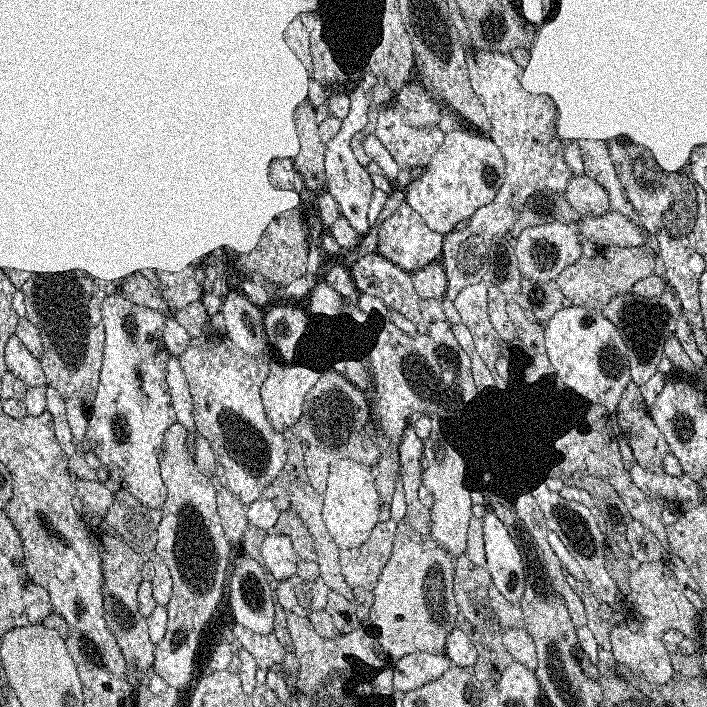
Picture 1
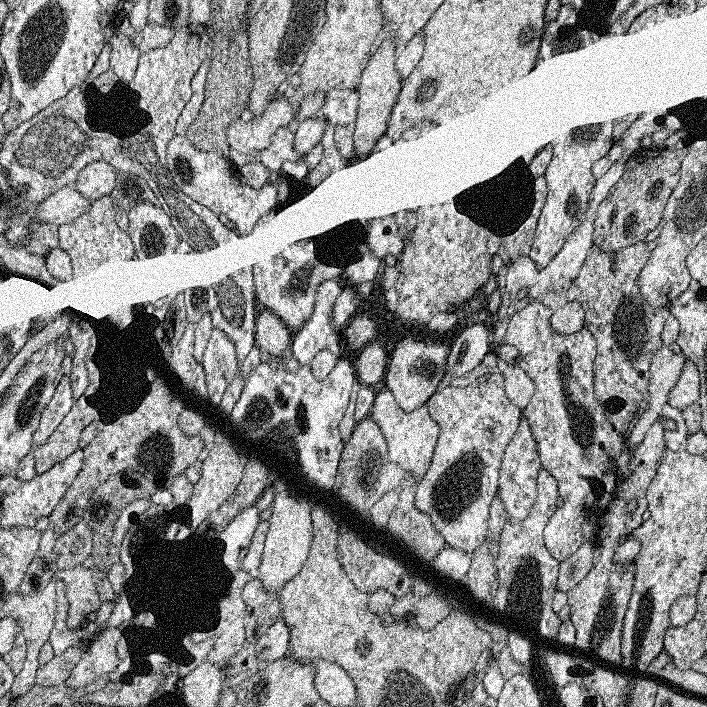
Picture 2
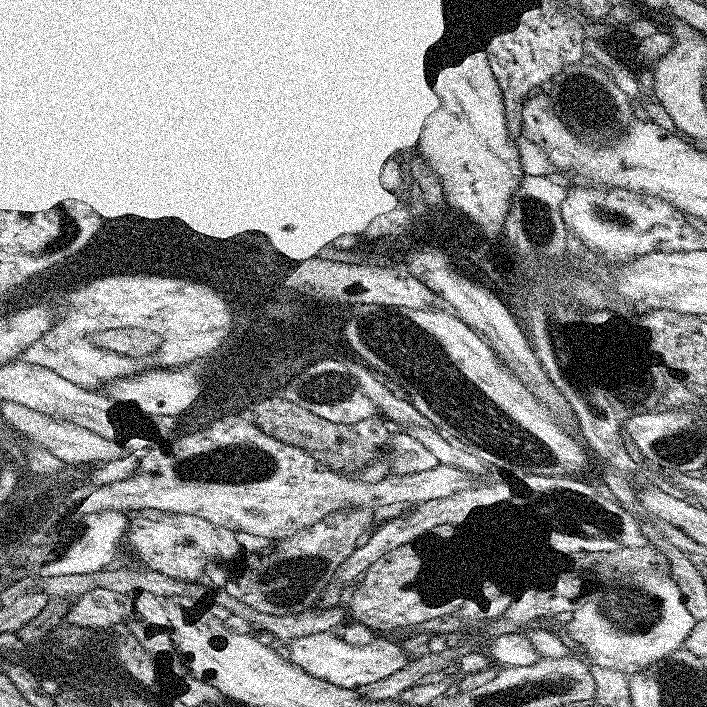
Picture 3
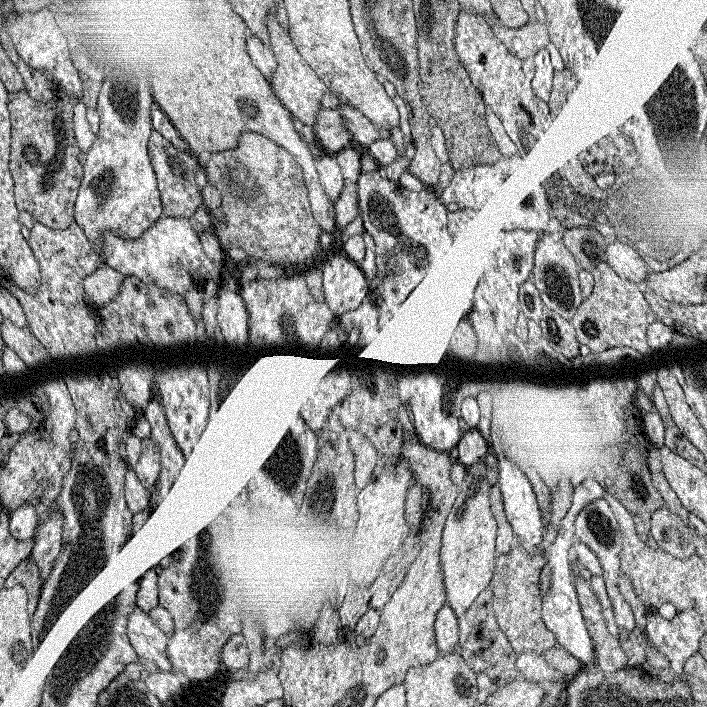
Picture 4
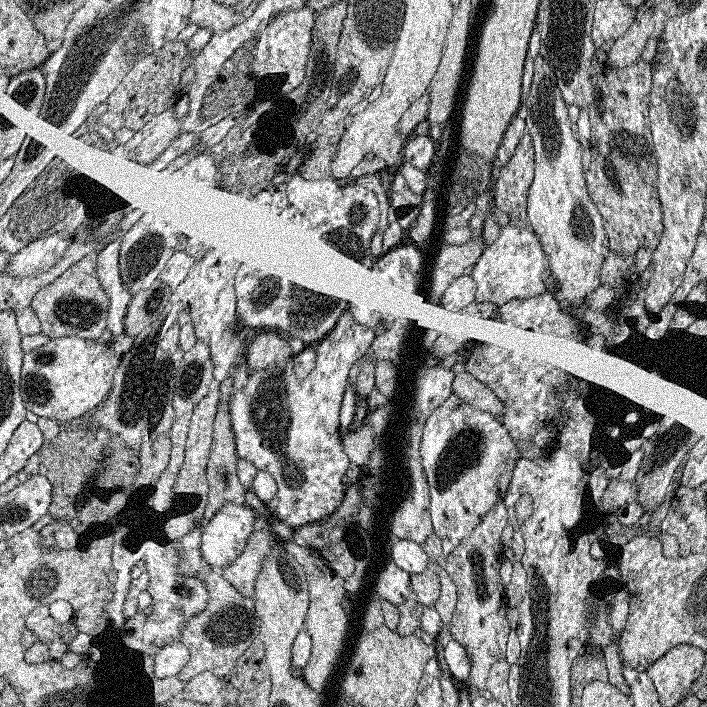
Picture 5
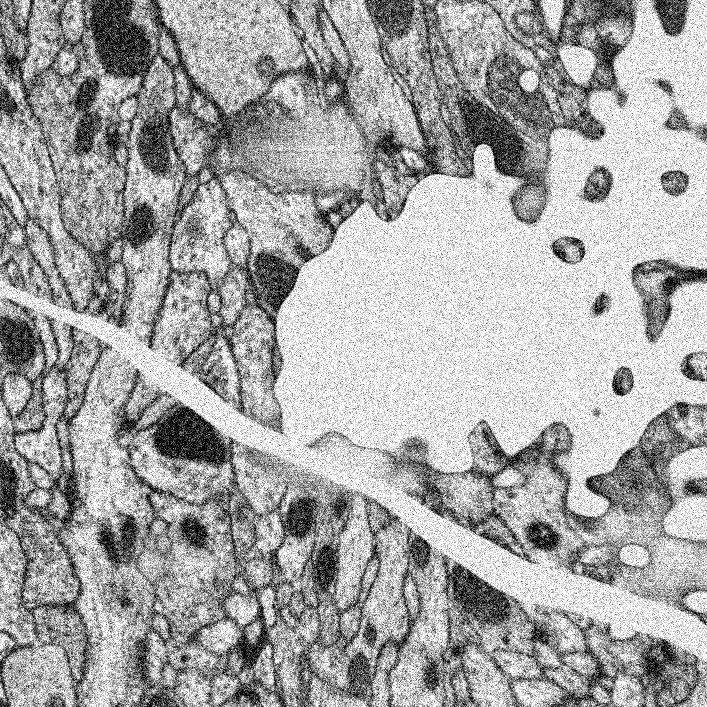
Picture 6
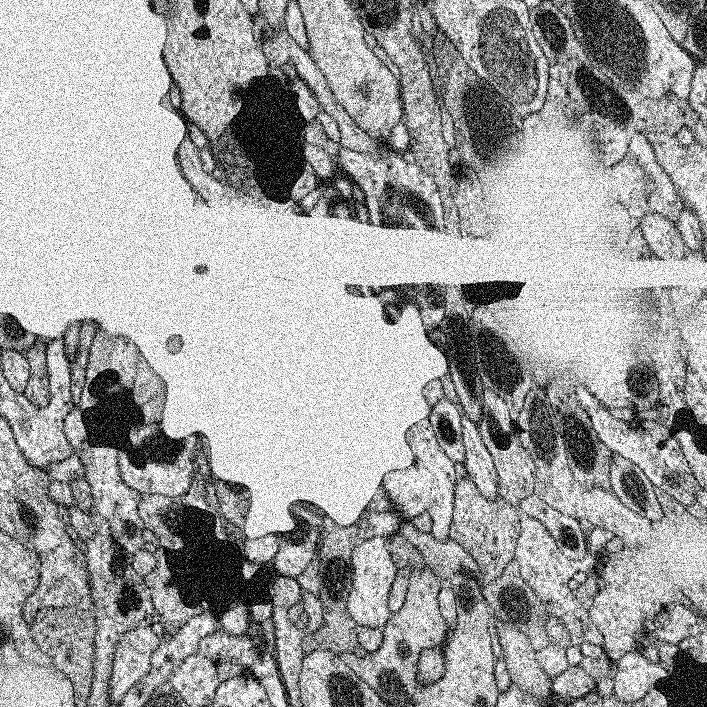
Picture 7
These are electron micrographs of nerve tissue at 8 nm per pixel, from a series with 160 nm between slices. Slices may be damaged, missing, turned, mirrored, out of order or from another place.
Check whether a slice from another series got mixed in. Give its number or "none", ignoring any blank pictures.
3

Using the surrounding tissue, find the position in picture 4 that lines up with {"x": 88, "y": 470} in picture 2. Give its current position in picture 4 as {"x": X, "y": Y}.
{"x": 645, "y": 459}

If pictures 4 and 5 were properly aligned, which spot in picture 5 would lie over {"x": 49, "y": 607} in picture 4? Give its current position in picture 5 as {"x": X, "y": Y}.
{"x": 568, "y": 696}

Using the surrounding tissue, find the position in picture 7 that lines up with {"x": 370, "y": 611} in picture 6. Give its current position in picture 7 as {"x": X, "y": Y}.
{"x": 398, "y": 628}

